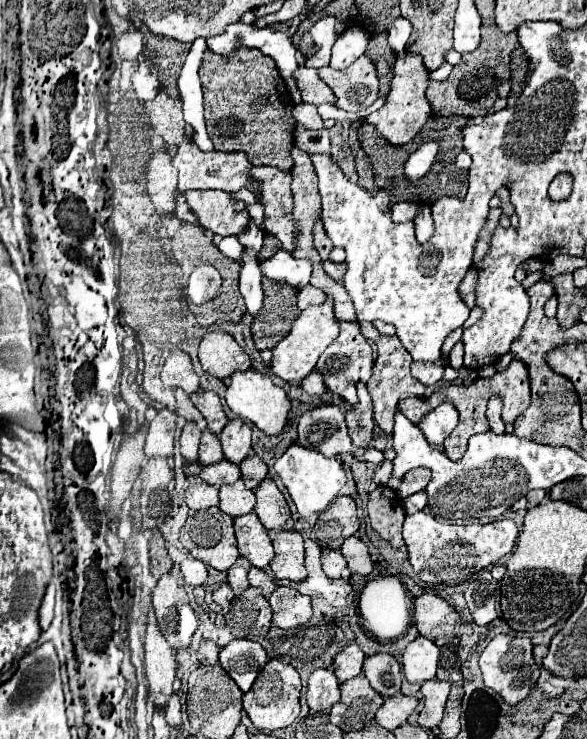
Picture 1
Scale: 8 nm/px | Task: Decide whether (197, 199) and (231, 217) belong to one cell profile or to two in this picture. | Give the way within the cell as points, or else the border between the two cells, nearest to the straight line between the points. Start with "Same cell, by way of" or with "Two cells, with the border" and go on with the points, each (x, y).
Same cell, by way of (212, 211)

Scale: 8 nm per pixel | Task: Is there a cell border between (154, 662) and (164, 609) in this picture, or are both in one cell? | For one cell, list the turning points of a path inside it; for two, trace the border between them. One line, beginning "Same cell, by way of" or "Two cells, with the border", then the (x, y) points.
Two cells, with the border (155, 616), (156, 623), (158, 624), (161, 634), (169, 643), (169, 646), (172, 646), (174, 648), (174, 651), (176, 651)

